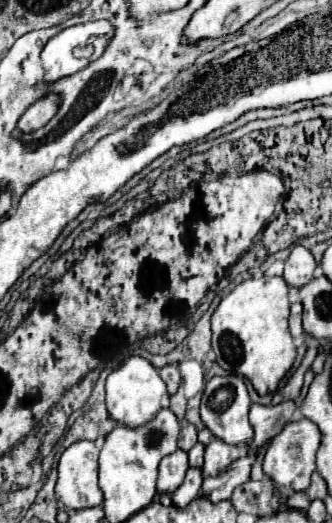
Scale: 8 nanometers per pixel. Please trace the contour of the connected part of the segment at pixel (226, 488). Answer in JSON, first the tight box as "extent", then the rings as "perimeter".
{"extent":[200,456,254,504],"perimeter":[[[244,456],[244,458],[240,458],[240,462],[236,462],[236,466],[230,466],[224,474],[204,478],[202,486],[200,486],[202,496],[208,498],[212,504],[218,504],[222,500],[230,500],[232,492],[250,480],[252,462],[254,462],[254,458]]]}

